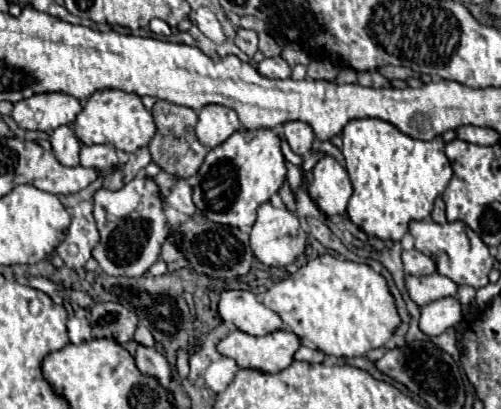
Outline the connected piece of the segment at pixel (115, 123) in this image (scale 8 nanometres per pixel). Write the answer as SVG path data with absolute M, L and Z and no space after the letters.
M97 90L73 122L73 132L87 146L109 144L123 152L135 152L151 142L155 134L155 122L137 94L129 94L123 90Z

